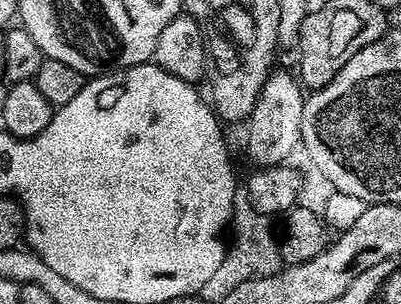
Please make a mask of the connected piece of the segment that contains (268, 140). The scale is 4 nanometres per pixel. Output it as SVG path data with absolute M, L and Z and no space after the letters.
M279 68L272 69L267 75L265 84L257 96L257 102L253 104L253 112L247 118L245 129L247 129L247 154L255 161L256 167L279 166L291 153L301 146L301 112L303 111L303 100L305 90L294 77L291 78L285 71Z

